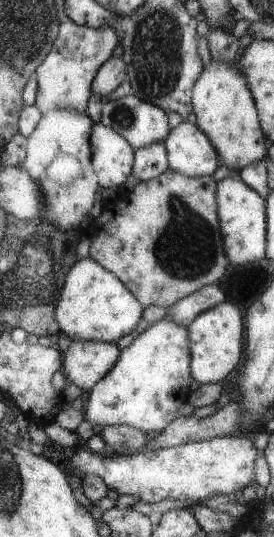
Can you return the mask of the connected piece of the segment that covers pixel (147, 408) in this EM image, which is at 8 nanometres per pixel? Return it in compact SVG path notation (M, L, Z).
M164 318L159 322L151 323L121 351L118 362L111 367L111 370L84 394L85 421L95 432L104 426L120 424L134 426L145 433L163 430L169 423L179 418L177 410L185 404L187 396L190 396L190 394L181 394L189 390L189 384L191 384L189 353L190 339L185 327Z

